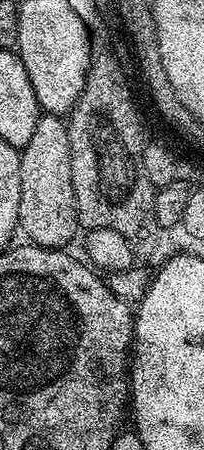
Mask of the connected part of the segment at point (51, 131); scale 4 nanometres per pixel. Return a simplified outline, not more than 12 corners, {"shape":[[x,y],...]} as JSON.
{"shape":[[40,116],[19,154],[19,229],[63,249],[81,229],[67,121]]}

